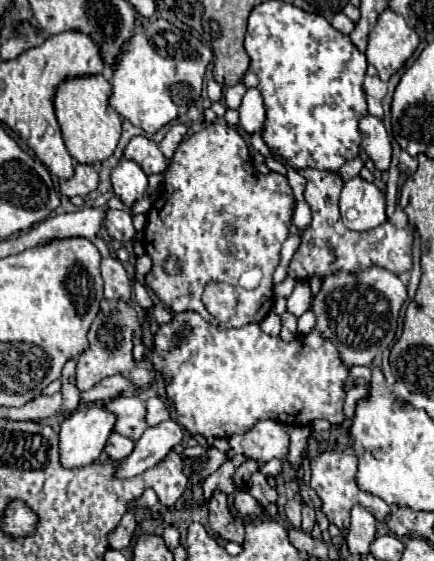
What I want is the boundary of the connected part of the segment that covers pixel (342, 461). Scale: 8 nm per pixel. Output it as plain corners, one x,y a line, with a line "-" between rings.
347,449
347,451
321,451
317,457
311,459
311,483
309,483
309,487
319,495
321,511
325,513
329,523
337,525
339,529
349,527
349,511
357,503
363,505
367,511
371,511
377,521
383,521
391,511
389,505
381,497
369,495
367,491
361,491
357,487
355,473
357,473
357,457
353,455
351,449

